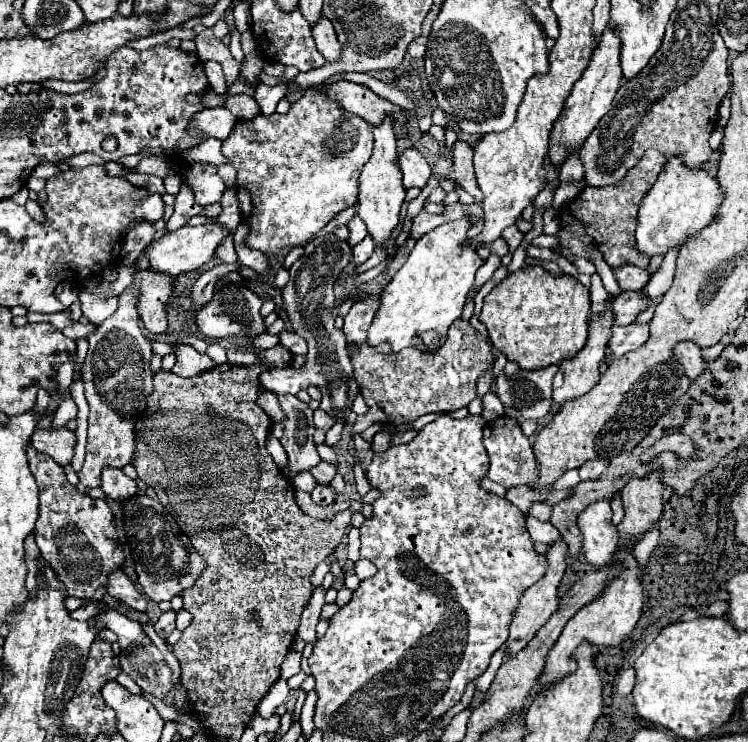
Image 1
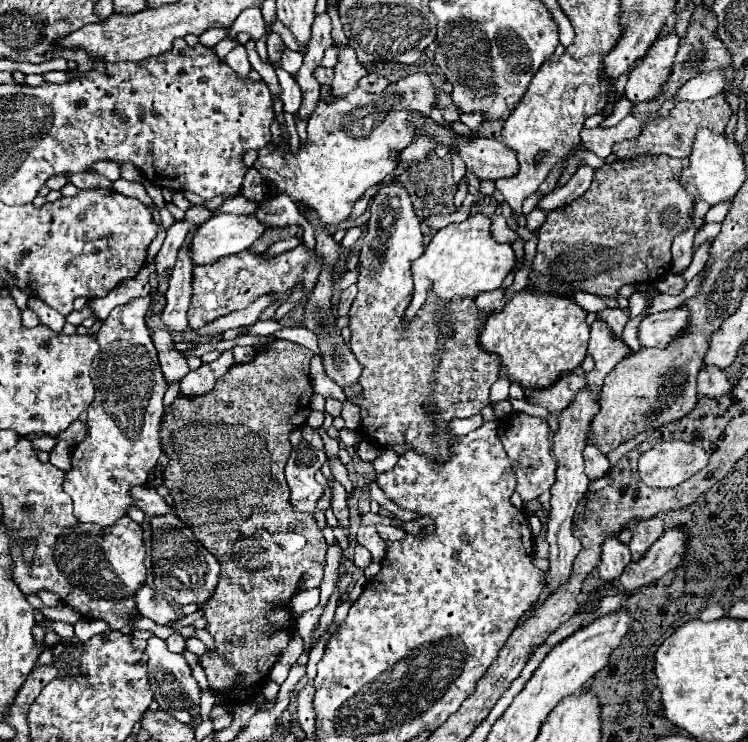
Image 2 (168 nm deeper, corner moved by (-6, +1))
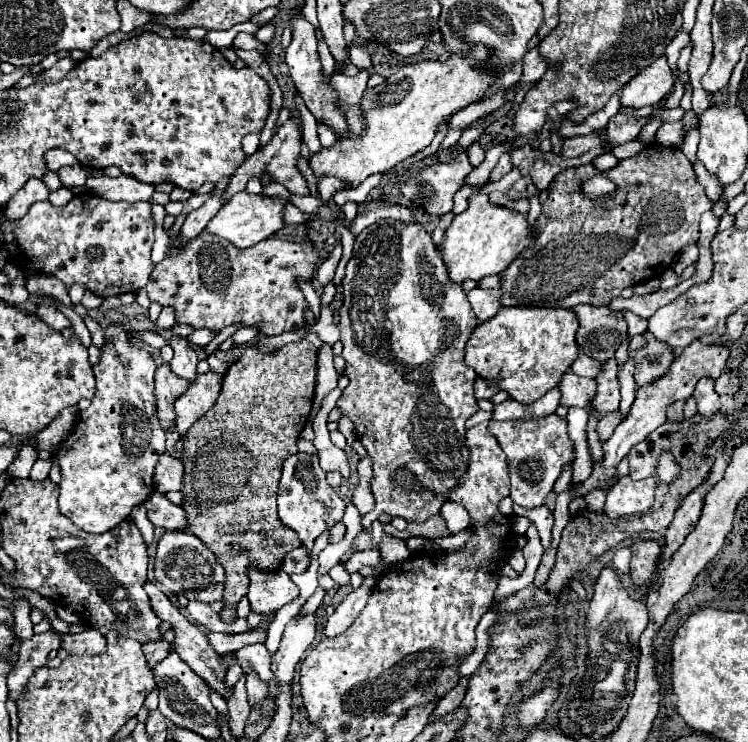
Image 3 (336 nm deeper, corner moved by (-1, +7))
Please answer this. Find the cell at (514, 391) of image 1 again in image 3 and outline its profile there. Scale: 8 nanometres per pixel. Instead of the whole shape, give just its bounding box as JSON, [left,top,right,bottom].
[561,374,597,406]

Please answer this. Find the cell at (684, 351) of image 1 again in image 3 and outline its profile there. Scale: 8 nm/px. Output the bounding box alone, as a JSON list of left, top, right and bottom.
[693,378,721,418]

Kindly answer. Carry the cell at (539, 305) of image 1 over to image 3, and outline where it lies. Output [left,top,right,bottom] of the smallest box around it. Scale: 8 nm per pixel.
[465,308,577,404]

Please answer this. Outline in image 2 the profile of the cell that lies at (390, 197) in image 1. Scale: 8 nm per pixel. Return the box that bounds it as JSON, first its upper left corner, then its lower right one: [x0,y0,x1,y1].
[348,178,500,460]

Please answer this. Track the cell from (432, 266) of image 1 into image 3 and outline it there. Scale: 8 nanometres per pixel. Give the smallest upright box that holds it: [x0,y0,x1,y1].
[441,192,541,288]

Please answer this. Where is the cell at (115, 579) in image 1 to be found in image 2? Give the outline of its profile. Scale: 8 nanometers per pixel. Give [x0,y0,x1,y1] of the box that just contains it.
[134,584,178,626]

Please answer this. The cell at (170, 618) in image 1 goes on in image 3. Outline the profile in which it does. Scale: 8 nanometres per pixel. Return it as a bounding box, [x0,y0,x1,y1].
[143,642,169,670]

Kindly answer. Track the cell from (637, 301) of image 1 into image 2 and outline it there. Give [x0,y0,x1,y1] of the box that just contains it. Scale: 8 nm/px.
[598,308,630,336]

